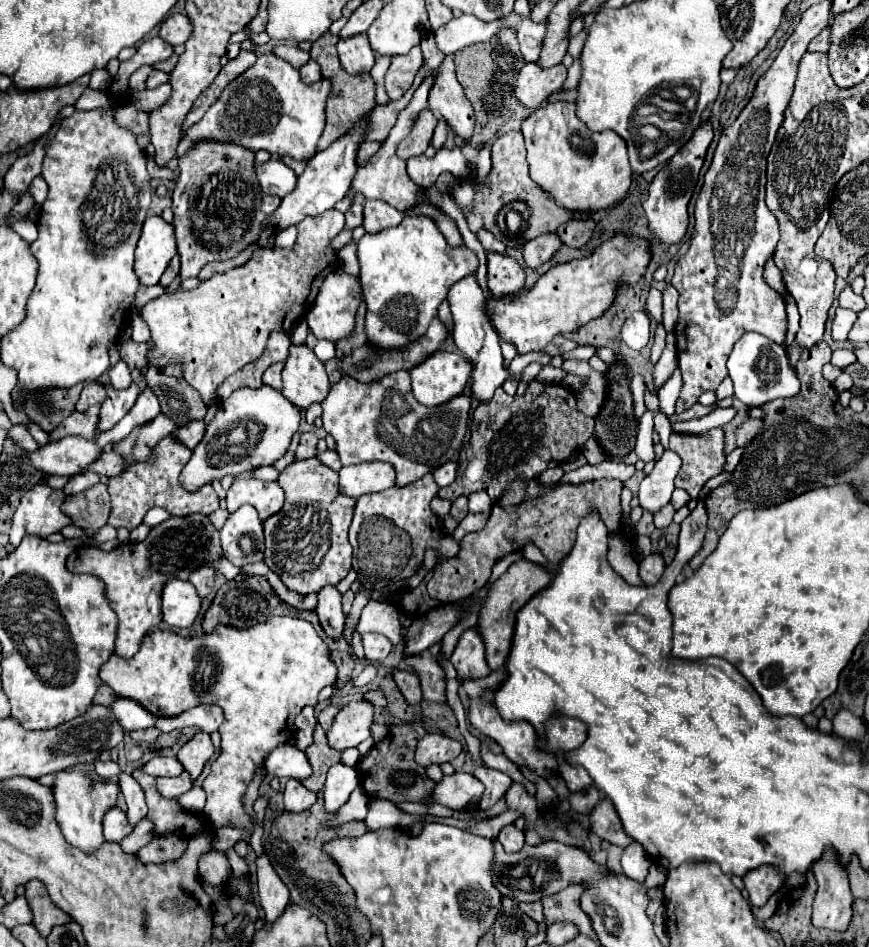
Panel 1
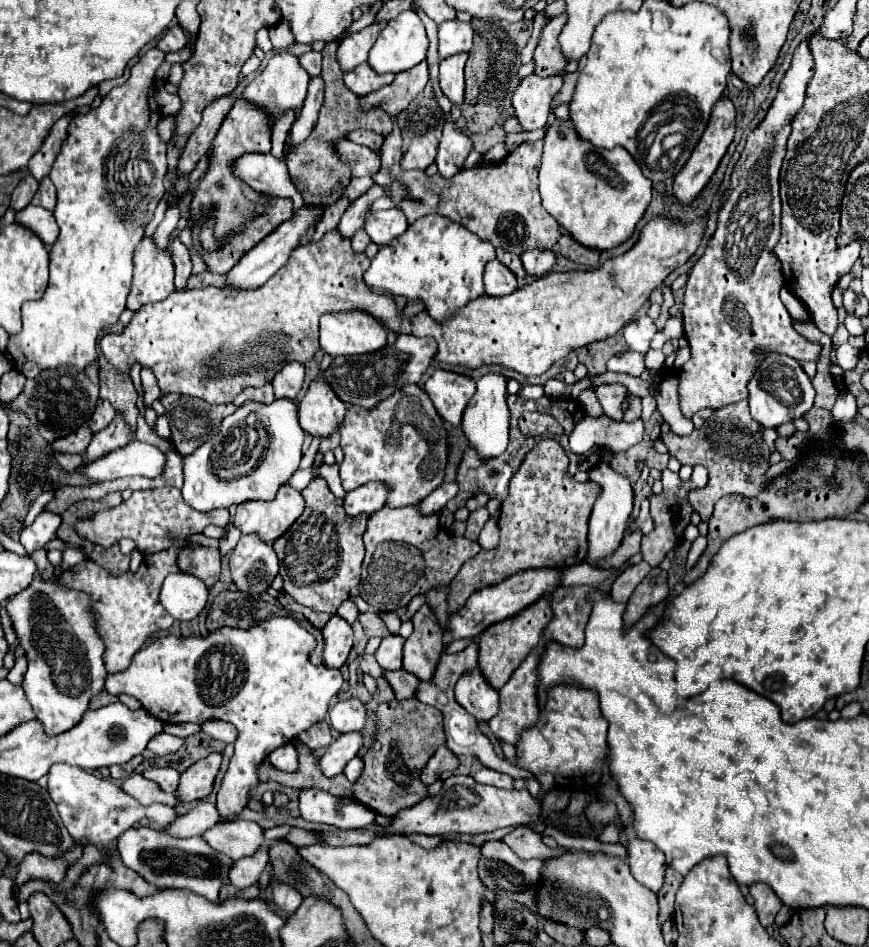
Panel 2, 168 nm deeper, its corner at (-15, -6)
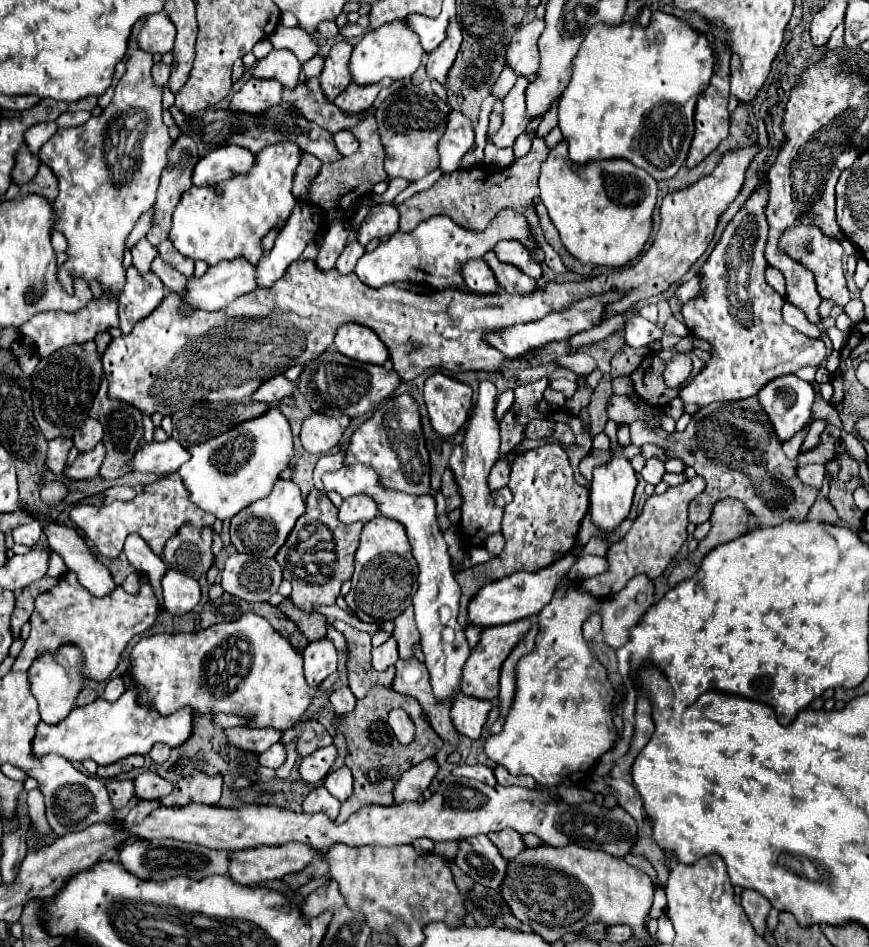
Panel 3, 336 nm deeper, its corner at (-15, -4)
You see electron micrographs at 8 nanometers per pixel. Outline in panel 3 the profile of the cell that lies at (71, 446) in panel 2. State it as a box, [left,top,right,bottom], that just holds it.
[45,439,73,475]

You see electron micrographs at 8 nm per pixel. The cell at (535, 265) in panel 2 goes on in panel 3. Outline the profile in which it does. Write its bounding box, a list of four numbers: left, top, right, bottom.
[493,241,543,279]

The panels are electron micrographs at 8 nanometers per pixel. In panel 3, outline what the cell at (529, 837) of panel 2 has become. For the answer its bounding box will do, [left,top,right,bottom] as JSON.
[489,829,525,859]

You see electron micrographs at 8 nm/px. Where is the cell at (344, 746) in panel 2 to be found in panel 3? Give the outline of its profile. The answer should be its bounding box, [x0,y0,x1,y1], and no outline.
[299,745,335,783]

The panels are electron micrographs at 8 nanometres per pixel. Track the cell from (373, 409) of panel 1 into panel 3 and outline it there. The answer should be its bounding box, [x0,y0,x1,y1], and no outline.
[345,393,429,495]

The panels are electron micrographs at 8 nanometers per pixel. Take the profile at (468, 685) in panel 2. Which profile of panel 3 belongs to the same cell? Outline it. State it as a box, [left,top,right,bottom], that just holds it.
[451,693,491,739]

